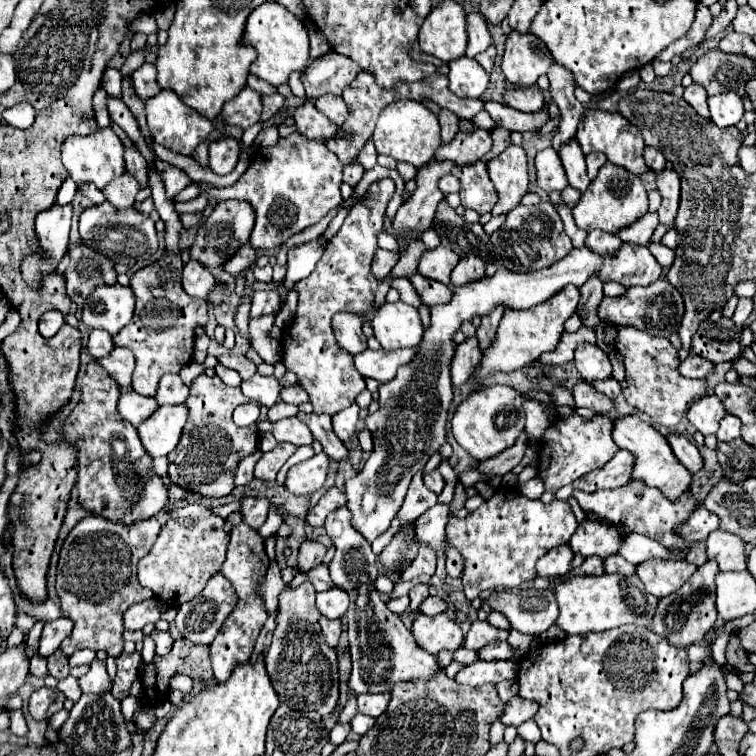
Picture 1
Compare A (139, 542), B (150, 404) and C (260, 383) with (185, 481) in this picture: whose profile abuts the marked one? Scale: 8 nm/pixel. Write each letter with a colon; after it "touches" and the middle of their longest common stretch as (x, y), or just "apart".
A: apart
B: apart
C: touches (244, 394)

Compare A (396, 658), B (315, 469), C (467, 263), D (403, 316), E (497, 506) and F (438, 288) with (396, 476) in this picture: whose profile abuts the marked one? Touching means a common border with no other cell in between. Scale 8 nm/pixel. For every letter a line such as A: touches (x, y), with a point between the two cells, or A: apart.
A: touches (353, 526)
B: apart
C: touches (467, 283)
D: touches (422, 338)
E: apart
F: touches (446, 301)

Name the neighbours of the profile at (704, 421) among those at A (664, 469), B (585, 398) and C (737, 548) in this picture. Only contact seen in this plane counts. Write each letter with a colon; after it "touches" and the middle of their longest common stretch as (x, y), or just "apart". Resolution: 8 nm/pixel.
A: apart
B: apart
C: apart

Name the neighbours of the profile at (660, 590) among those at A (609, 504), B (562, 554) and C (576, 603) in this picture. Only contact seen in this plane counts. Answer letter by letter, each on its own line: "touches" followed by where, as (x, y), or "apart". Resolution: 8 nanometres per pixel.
A: touches (689, 562)
B: apart
C: touches (645, 587)

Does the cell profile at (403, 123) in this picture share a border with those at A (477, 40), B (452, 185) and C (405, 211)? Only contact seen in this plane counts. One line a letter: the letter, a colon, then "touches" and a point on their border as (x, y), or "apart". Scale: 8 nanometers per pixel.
A: apart
B: apart
C: touches (425, 164)

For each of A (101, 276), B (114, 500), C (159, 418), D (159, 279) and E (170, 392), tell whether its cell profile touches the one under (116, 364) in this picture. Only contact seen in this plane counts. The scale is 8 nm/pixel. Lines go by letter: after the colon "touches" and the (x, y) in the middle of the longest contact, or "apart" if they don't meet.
A: apart
B: touches (108, 373)
C: apart
D: touches (134, 360)
E: apart

